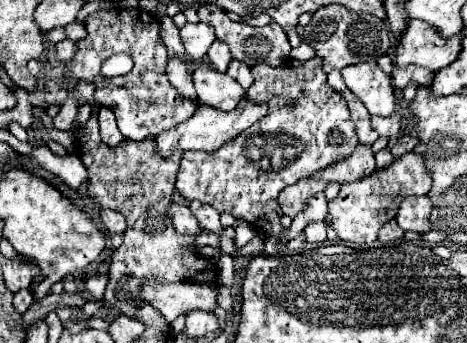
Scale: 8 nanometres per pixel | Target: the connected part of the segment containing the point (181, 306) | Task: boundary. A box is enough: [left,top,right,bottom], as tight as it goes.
[142,283,218,323]

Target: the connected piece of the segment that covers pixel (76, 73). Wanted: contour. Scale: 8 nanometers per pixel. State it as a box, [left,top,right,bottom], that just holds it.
[68,9,196,141]

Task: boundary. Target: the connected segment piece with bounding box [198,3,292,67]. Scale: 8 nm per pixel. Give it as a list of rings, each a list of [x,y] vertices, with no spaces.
[[[200,5],[198,7],[198,17],[200,21],[212,25],[216,29],[216,37],[220,41],[224,41],[230,47],[230,53],[234,59],[244,61],[244,65],[254,67],[258,63],[266,63],[266,65],[284,65],[284,61],[288,61],[288,53],[290,53],[290,43],[286,33],[280,29],[280,25],[276,27],[250,27],[246,23],[236,23],[228,17],[228,13],[216,5]]]

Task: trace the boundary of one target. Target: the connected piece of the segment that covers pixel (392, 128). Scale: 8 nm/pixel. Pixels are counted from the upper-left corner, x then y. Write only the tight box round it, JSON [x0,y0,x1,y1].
[370,113,402,137]

